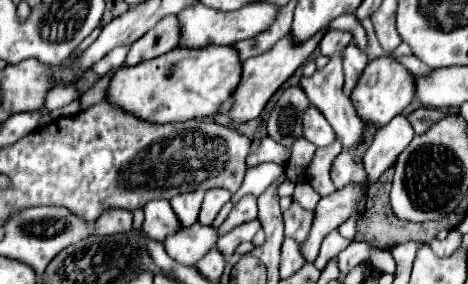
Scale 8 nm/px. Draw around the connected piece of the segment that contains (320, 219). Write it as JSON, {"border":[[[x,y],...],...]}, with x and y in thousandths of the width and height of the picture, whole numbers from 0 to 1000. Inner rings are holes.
{"border":[[[744,651],[731,673],[714,673],[709,687],[684,701],[684,715],[675,729],[675,764],[671,764],[662,827],[658,827],[654,856],[641,870],[641,884],[658,926],[667,926],[679,905],[688,842],[709,806],[718,806],[722,792],[731,792],[735,778],[756,764],[761,708],[769,694],[765,680],[769,680],[769,665],[761,651]]]}

